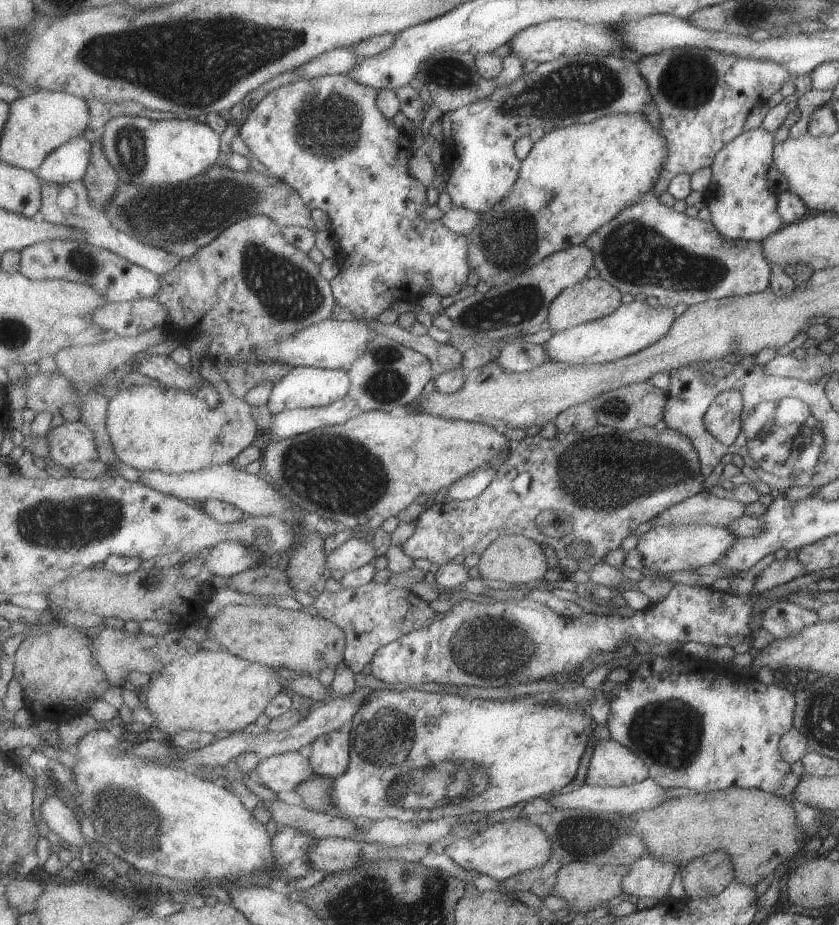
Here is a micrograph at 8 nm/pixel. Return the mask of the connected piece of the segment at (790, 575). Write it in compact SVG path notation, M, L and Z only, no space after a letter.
M796 559L773 560L769 566L759 572L754 579L753 595L760 595L768 589L789 582L795 578L804 576L806 571L803 564Z

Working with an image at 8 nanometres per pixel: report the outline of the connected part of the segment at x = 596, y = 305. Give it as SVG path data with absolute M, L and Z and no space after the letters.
M599 276L593 279L586 278L578 282L573 288L564 290L562 294L554 300L554 303L551 304L548 318L549 326L555 331L564 331L565 329L603 318L621 306L619 298L621 298L619 289L609 284L606 280L603 280Z

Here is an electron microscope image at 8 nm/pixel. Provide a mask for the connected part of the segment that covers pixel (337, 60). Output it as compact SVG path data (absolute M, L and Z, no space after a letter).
M344 47L333 51L325 52L317 59L303 64L302 67L295 69L295 73L300 79L317 79L326 75L339 75L349 73L361 60L352 49Z

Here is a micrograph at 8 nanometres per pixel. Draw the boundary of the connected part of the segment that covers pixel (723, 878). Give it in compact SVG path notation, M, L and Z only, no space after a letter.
M713 851L690 860L687 865L680 868L682 887L686 898L703 899L719 894L731 881L734 880L734 868L727 852Z

